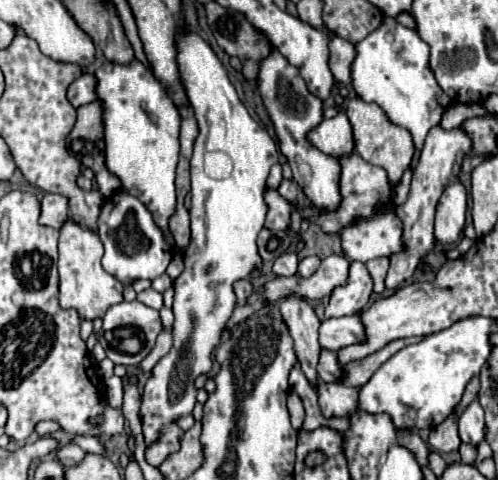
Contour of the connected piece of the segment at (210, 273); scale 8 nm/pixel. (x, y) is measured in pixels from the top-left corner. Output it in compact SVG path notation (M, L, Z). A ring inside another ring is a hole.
M182 25L176 31L174 41L180 81L186 89L188 103L196 113L200 135L194 143L194 155L190 161L192 241L184 257L186 269L174 281L174 345L152 369L142 393L140 417L146 443L156 439L156 433L164 423L192 413L196 405L194 379L210 371L212 351L220 343L224 325L236 307L232 283L234 279L248 277L254 267L262 267L262 259L256 251L256 237L264 227L266 217L266 179L270 167L278 163L274 139L248 115L248 109L238 99L226 69L210 45L190 25ZM206 151L224 151L230 155L234 169L228 179L210 179L204 173L202 157Z

